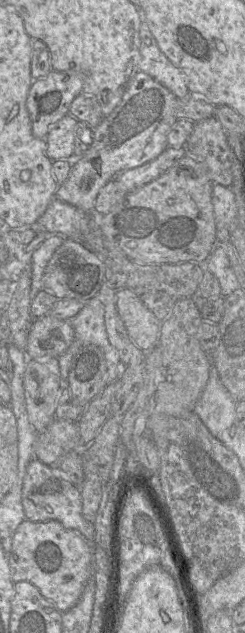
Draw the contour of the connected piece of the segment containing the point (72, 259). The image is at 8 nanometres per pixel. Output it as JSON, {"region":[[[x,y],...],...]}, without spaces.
{"region":[[[66,239],[53,253],[43,275],[43,288],[57,299],[87,302],[95,297],[105,282],[104,259],[79,240]]]}

